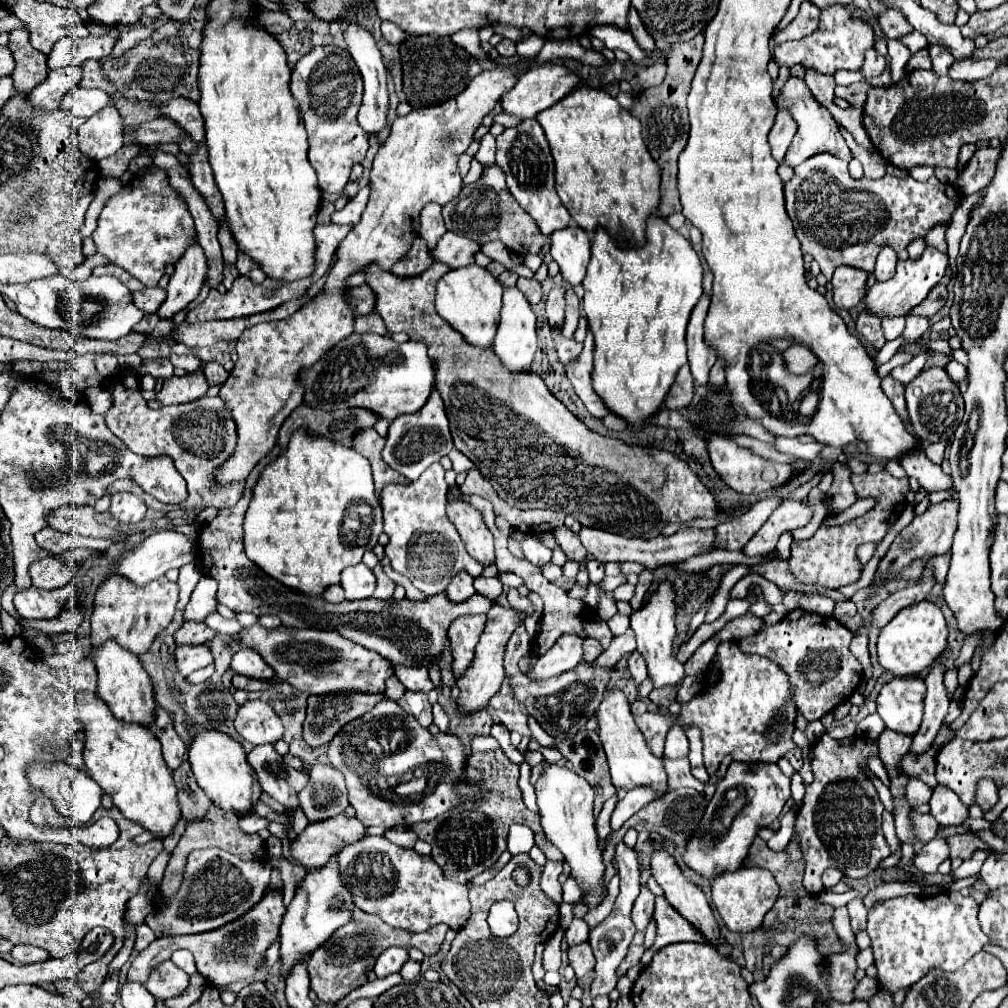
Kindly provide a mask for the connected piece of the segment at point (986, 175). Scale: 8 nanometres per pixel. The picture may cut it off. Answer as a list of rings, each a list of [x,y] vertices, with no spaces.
[[[1002,145],[998,147],[978,147],[978,151],[972,155],[964,171],[956,179],[956,189],[962,195],[972,195],[984,189],[992,175],[996,175],[996,161],[1000,159]]]

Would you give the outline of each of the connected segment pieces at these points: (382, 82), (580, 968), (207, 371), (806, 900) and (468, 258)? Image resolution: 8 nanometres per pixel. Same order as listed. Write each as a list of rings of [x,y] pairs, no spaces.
[[[342,21],[344,25],[344,43],[356,61],[362,79],[364,79],[364,101],[358,113],[358,123],[366,133],[378,133],[386,125],[386,111],[388,111],[388,91],[386,91],[386,65],[382,61],[382,55],[376,47],[376,41],[372,33],[362,27],[358,21]]]
[[[588,941],[570,947],[568,949],[568,959],[570,959],[570,963],[572,963],[578,979],[586,977],[596,967],[596,959],[592,955],[592,949],[590,949],[590,943]]]
[[[210,361],[210,363],[204,367],[204,375],[206,375],[210,387],[222,385],[222,383],[226,381],[226,377],[228,377],[228,373],[224,371],[224,367],[222,367],[220,363],[214,363],[214,361]]]
[[[756,839],[754,841],[754,847],[750,849],[748,857],[744,859],[744,865],[746,867],[764,867],[768,869],[776,881],[778,881],[778,887],[780,887],[780,895],[774,903],[774,907],[766,913],[764,917],[764,927],[768,929],[772,923],[780,923],[784,925],[782,931],[776,931],[776,943],[780,945],[786,945],[790,947],[792,943],[796,943],[796,937],[798,935],[808,935],[808,937],[814,937],[816,941],[816,947],[820,947],[820,953],[824,955],[830,955],[830,953],[840,953],[842,951],[842,945],[832,929],[832,923],[830,923],[830,917],[832,917],[832,907],[830,905],[824,905],[824,903],[818,903],[818,901],[812,901],[808,891],[804,889],[802,885],[802,875],[804,875],[804,855],[800,855],[800,847],[796,847],[796,839],[790,839],[790,843],[786,845],[784,851],[772,851],[762,839]]]
[[[448,231],[436,243],[436,247],[430,251],[430,257],[434,261],[440,261],[440,263],[456,269],[456,267],[464,267],[468,263],[474,263],[474,253],[478,249],[480,249],[480,243]]]

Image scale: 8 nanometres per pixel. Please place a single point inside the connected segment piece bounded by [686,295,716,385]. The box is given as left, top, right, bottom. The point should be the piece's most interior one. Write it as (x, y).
(700, 358)

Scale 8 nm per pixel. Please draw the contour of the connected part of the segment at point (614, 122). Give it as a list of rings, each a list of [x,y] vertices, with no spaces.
[[[578,85],[572,89],[566,99],[560,99],[550,109],[536,115],[536,121],[542,125],[546,139],[552,149],[556,163],[556,191],[564,207],[570,211],[572,219],[586,231],[594,231],[596,225],[604,225],[608,231],[618,233],[630,245],[644,243],[644,227],[650,213],[656,211],[660,203],[660,171],[648,149],[644,147],[640,135],[640,121],[630,115],[620,103],[604,89],[590,85]]]

